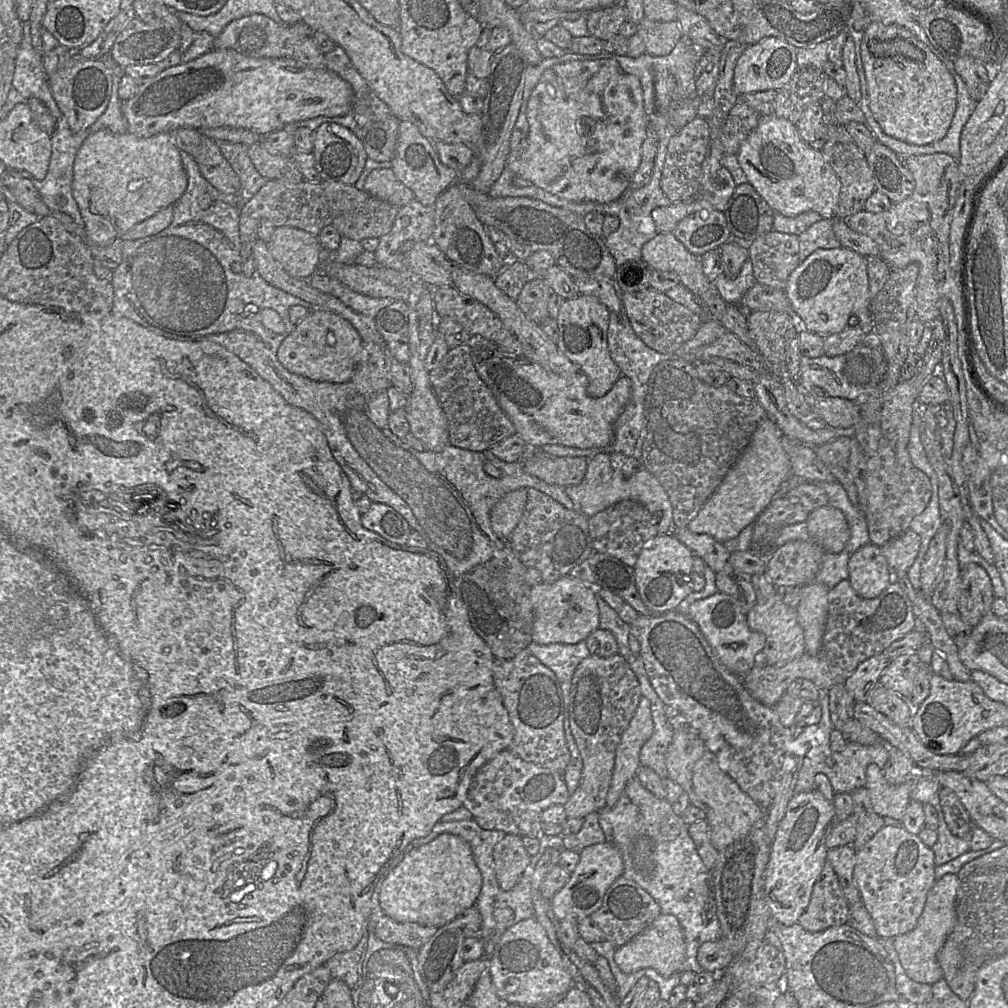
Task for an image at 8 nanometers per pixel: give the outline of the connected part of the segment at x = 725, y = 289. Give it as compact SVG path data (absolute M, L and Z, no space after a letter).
M748 258L744 262L736 278L729 279L721 274L712 283L727 304L738 305L745 293L757 283L751 260Z

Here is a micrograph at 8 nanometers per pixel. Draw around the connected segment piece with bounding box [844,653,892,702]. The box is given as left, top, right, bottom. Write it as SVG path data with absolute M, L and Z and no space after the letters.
M879 653L857 666L844 682L856 702L866 702L870 691L878 684L880 676L891 661Z

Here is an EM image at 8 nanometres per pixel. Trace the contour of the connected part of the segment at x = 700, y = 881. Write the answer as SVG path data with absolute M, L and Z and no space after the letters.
M637 776L627 782L616 804L610 808L604 807L598 815L606 842L614 845L621 853L622 876L644 889L659 905L661 914L677 918L683 929L686 952L685 961L679 970L668 977L663 977L651 968L624 973L614 961L616 948L606 940L590 943L590 946L609 964L616 980L617 990L614 998L618 1004L641 977L647 977L655 982L659 989L660 1000L668 1001L673 988L680 984L682 972L691 971L695 974L703 972L696 960L698 948L705 942L717 941L721 937L715 897L711 890L711 870L704 866L688 833L688 825L681 816L673 812L671 803L666 799L655 797L643 787Z

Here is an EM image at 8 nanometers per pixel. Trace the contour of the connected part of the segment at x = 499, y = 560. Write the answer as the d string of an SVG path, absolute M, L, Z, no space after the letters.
M508 540L492 559L453 577L471 627L487 644L495 659L511 659L532 641L534 609L530 599L531 585L525 580L526 570Z

